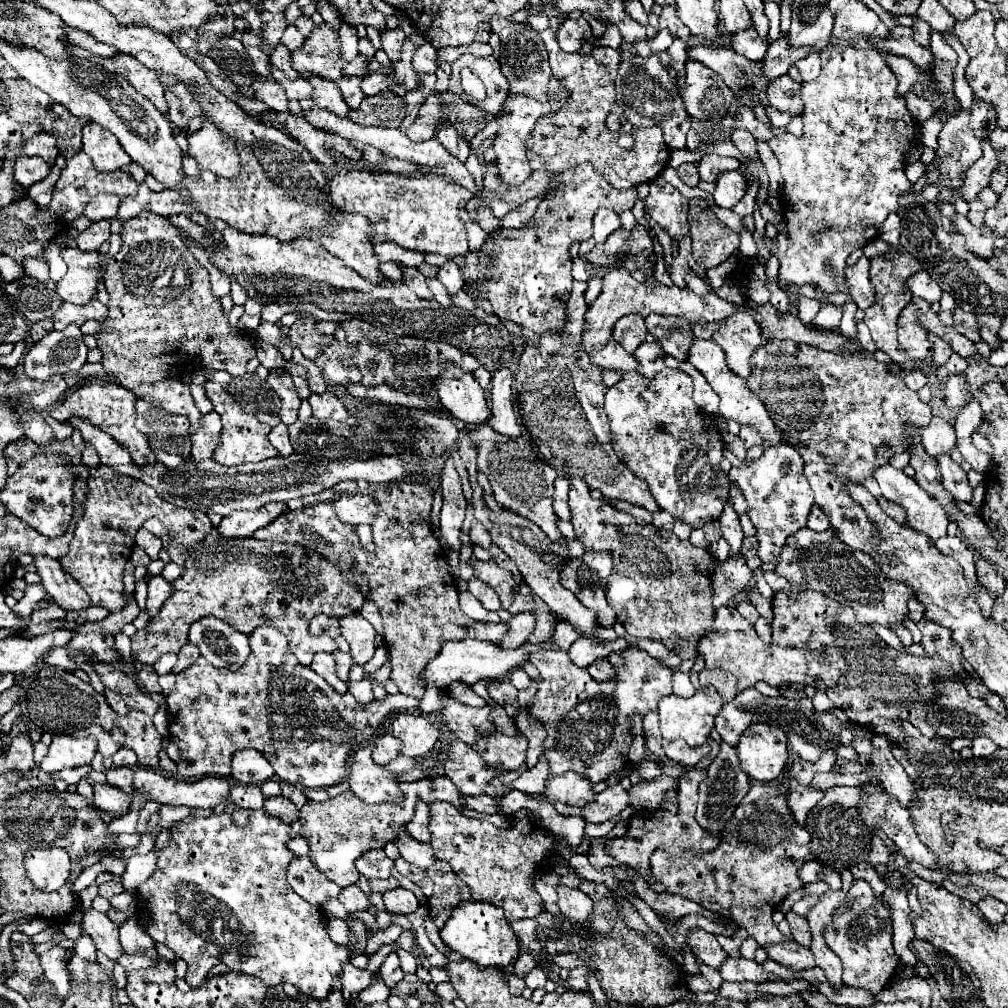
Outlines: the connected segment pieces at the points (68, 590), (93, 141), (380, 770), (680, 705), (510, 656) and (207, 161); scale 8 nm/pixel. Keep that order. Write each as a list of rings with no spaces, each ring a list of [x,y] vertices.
[[[34,556],[36,572],[40,574],[40,582],[44,590],[54,598],[54,602],[66,612],[80,612],[90,608],[88,594],[62,570],[60,562],[48,556]]]
[[[86,124],[82,130],[82,152],[92,158],[98,172],[114,172],[130,162],[118,140],[98,124]]]
[[[372,746],[360,748],[348,772],[350,790],[366,804],[404,802],[398,776],[372,760]]]
[[[704,686],[696,690],[696,694],[690,698],[682,698],[676,694],[662,698],[662,702],[658,702],[658,714],[660,714],[660,730],[664,740],[672,742],[680,738],[690,746],[702,746],[708,740],[710,730],[714,728],[714,718],[722,708],[722,704],[724,704],[722,696],[718,694],[718,690],[714,690],[714,686]]]
[[[460,640],[460,642],[446,642],[440,650],[440,654],[430,660],[426,664],[426,670],[422,672],[422,678],[426,682],[436,682],[436,686],[446,688],[450,682],[454,680],[462,680],[466,684],[476,684],[480,680],[498,680],[498,678],[506,678],[506,674],[510,674],[512,670],[522,668],[524,662],[528,662],[530,654],[536,654],[538,650],[542,650],[544,644],[522,644],[520,648],[504,648],[500,644],[494,642],[480,642],[480,640]]]
[[[210,118],[188,138],[188,144],[188,154],[196,158],[198,166],[208,168],[216,176],[232,178],[240,172],[238,148]]]

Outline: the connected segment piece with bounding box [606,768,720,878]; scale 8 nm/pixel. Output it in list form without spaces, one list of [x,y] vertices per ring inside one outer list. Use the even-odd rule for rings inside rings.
[[[690,768],[678,784],[678,812],[668,812],[662,808],[656,810],[640,810],[636,812],[630,820],[628,820],[628,830],[622,838],[612,838],[606,842],[606,850],[610,856],[614,856],[618,862],[628,864],[632,868],[636,868],[644,878],[650,876],[650,866],[648,866],[648,858],[650,854],[658,848],[664,846],[668,850],[682,850],[682,848],[690,848],[694,852],[708,852],[714,850],[714,846],[718,846],[720,836],[716,834],[706,834],[706,830],[702,830],[702,826],[698,826],[694,812],[696,812],[696,798],[698,798],[698,786],[706,780],[706,770],[698,770],[698,768]]]

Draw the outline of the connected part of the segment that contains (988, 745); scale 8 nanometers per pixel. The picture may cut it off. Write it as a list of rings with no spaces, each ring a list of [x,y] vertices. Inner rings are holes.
[[[980,736],[980,738],[974,738],[974,740],[972,740],[972,754],[974,754],[974,758],[992,756],[996,748],[998,748],[998,746],[996,746],[990,738],[986,738],[986,736]]]

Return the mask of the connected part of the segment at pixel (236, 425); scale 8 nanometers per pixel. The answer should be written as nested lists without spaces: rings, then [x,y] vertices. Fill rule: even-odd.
[[[206,380],[203,387],[208,398],[214,400],[214,408],[220,414],[222,426],[224,426],[222,428],[222,444],[218,446],[218,450],[214,454],[214,460],[218,464],[222,464],[222,466],[238,466],[238,464],[260,462],[260,460],[278,456],[278,452],[274,450],[274,446],[270,446],[268,441],[271,428],[267,424],[261,423],[254,414],[240,410],[240,404],[228,394],[221,384]],[[219,406],[220,408],[222,406],[222,410],[219,410]]]

